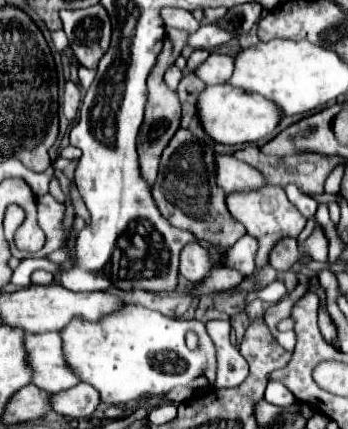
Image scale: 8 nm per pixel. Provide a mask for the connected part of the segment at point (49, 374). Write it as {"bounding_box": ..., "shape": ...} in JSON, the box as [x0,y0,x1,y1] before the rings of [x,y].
{"bounding_box":[23,333,79,391],"shape":[[[27,333],[23,337],[27,363],[33,371],[31,383],[43,391],[63,391],[75,387],[79,379],[65,367],[61,355],[61,337],[57,333]]]}

